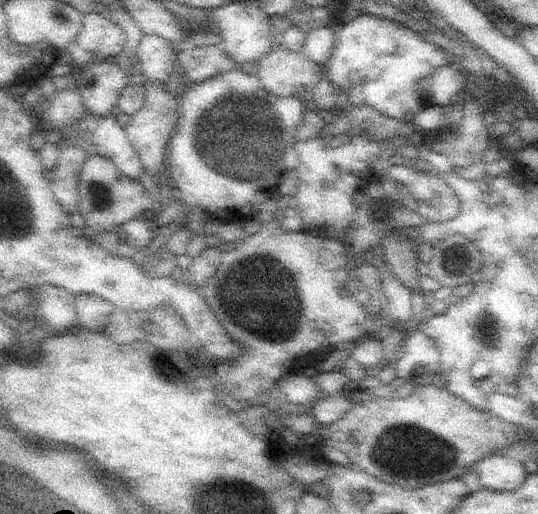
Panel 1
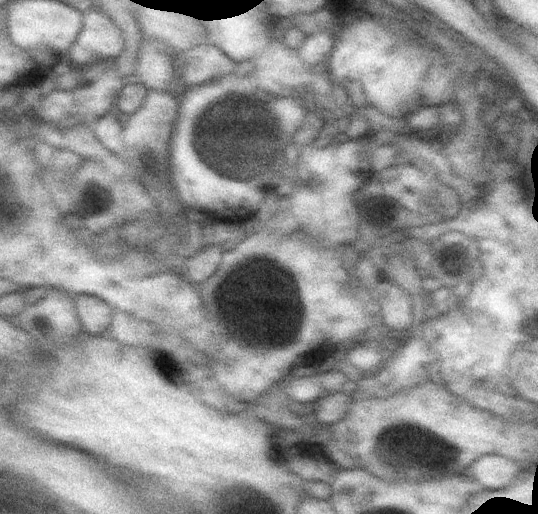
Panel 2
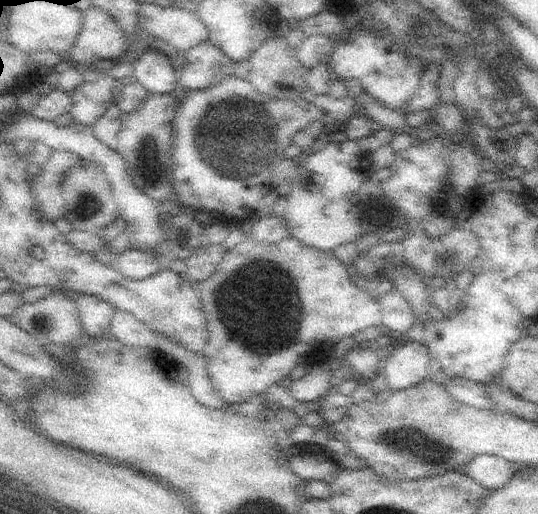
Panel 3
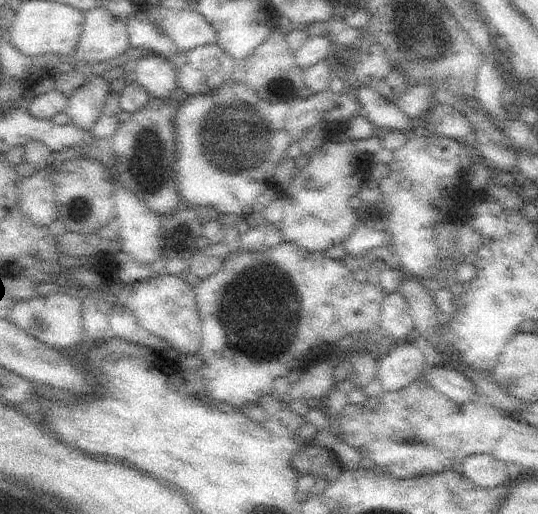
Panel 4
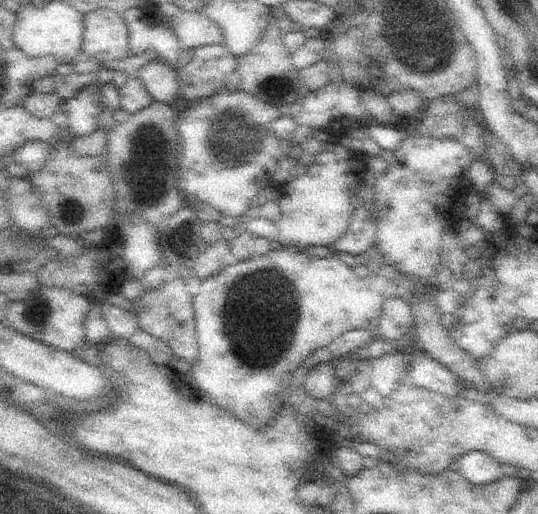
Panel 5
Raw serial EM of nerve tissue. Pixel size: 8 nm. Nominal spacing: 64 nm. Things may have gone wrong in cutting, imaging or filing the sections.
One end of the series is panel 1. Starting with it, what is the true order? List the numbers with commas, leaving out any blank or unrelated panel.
1, 2, 3, 4, 5

